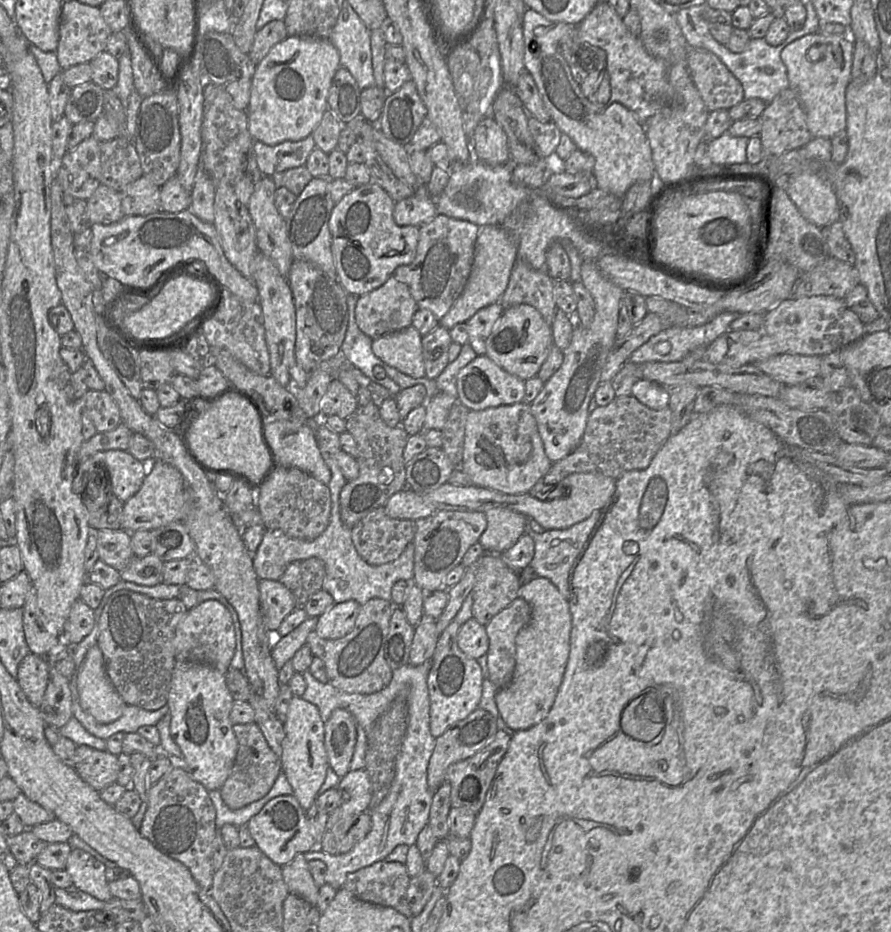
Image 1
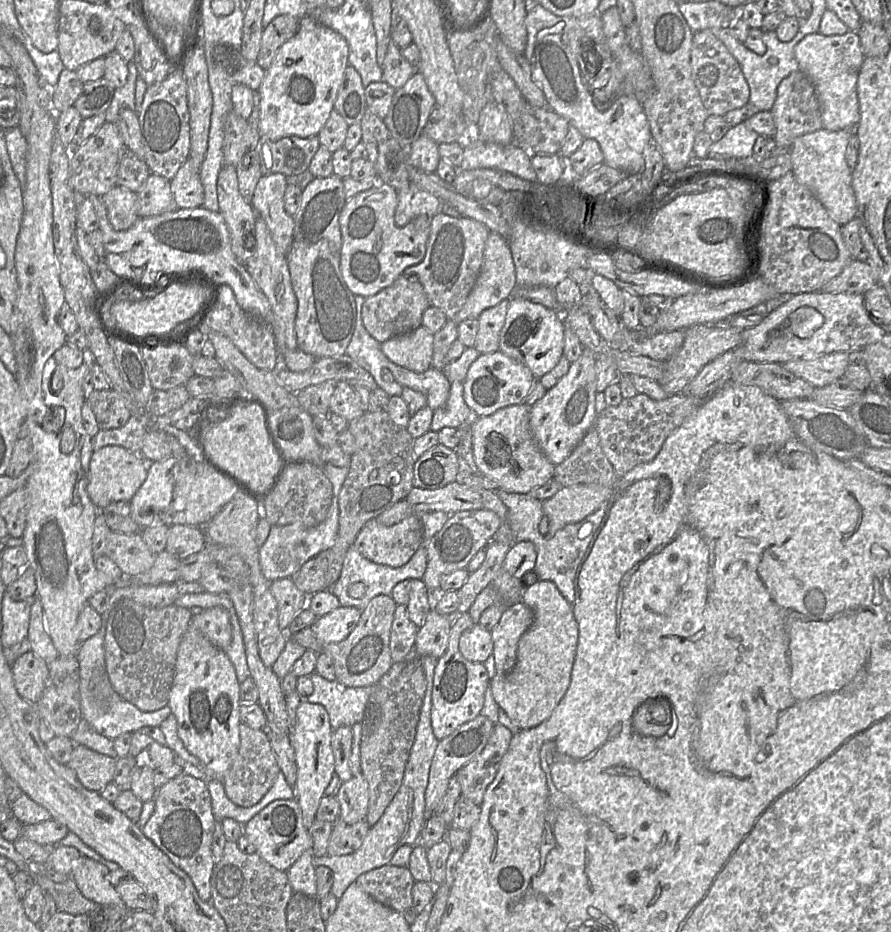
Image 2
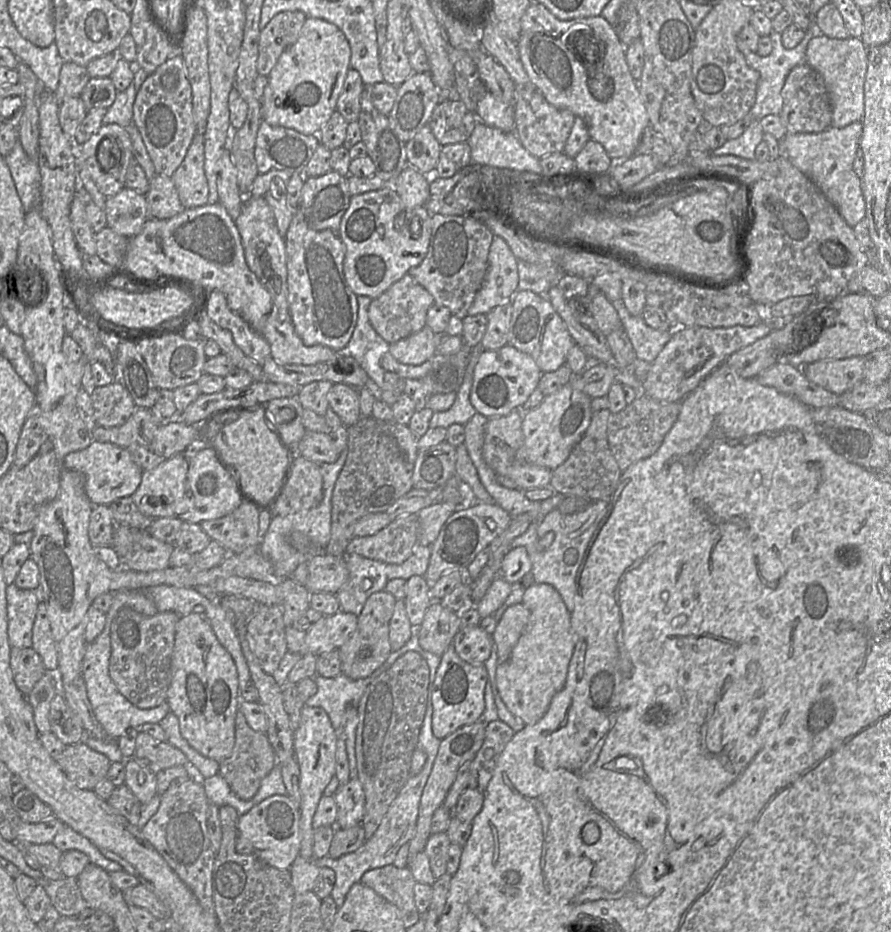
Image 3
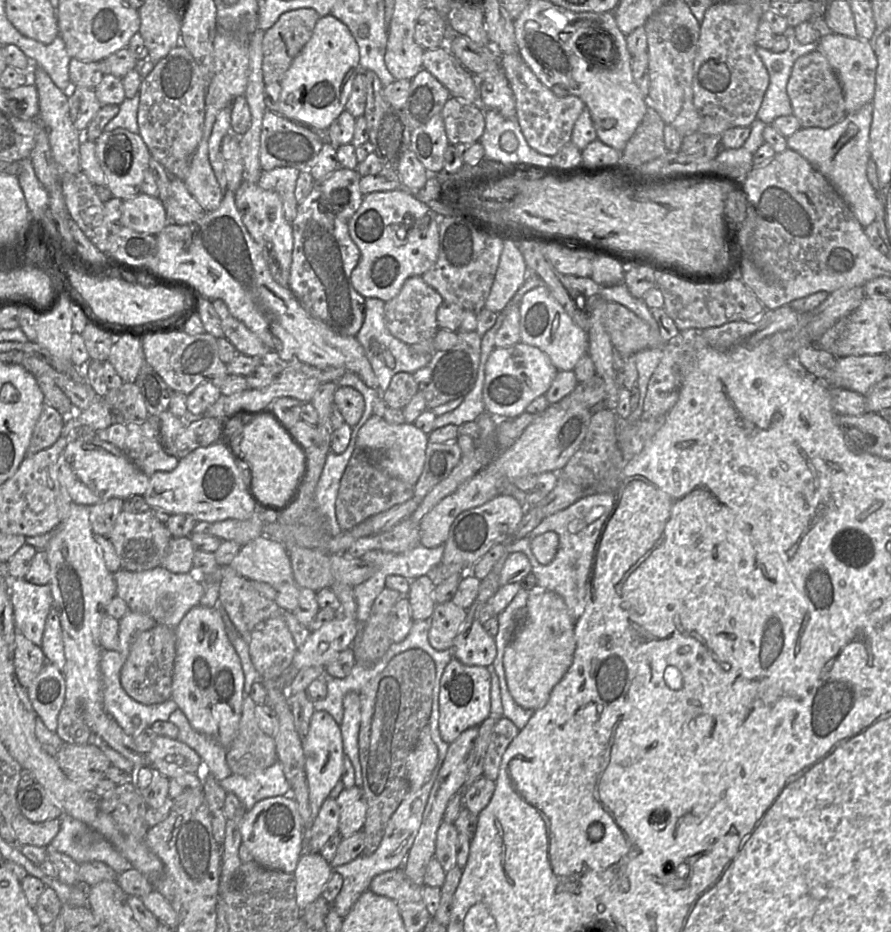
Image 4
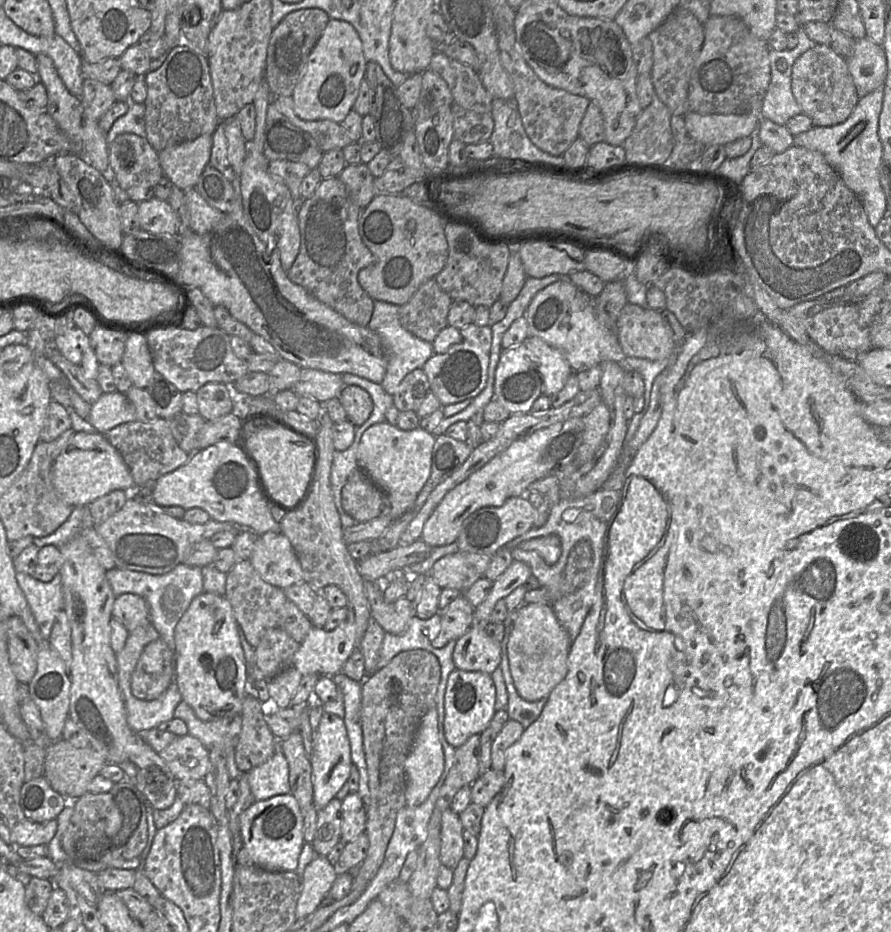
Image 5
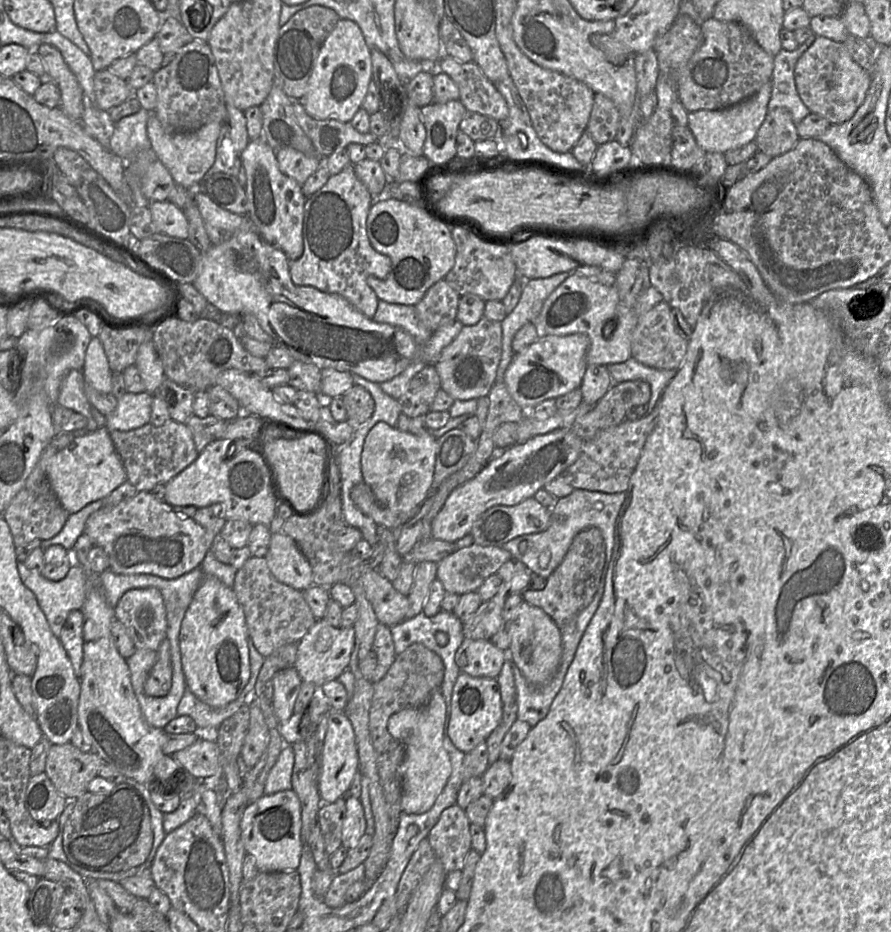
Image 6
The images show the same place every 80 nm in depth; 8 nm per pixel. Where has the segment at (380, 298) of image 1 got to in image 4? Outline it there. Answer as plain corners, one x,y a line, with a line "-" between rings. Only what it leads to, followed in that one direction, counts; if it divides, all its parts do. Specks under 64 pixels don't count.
412,276
403,283
395,297
385,302
386,327
394,337
408,345
433,339
439,330
436,312
443,302
442,296
429,286
421,276

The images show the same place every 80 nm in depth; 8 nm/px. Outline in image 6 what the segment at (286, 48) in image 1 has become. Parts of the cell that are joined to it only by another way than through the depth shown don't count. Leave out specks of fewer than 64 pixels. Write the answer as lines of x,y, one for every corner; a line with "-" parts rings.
340,19
320,48
306,92
297,100
315,119
350,122
361,108
370,82
371,49
357,23

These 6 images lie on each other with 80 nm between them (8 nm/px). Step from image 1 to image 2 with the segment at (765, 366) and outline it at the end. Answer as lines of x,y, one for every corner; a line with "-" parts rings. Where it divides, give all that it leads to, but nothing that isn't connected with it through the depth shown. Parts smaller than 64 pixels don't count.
835,352
814,358
787,361
782,363
782,366
814,387
823,387
843,376
851,355
849,352

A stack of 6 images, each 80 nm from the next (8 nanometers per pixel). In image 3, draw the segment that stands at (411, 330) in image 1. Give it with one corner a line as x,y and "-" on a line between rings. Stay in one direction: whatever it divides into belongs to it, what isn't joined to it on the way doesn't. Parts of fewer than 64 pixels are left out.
426,325
419,332
390,343
389,353
403,364
420,365
437,353
440,335

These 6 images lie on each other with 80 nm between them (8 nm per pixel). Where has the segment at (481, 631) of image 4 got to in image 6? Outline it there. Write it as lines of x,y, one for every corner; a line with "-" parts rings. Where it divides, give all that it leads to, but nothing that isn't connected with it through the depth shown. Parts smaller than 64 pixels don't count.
464,637
455,653
460,671
474,677
497,678
505,661
505,652
485,639

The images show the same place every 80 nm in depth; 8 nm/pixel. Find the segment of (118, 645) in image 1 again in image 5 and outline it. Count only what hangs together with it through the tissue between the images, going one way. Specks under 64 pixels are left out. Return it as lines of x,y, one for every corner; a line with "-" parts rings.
162,638
148,643
132,672
130,688
134,697
144,701
159,698
169,687
174,673
174,651
172,651

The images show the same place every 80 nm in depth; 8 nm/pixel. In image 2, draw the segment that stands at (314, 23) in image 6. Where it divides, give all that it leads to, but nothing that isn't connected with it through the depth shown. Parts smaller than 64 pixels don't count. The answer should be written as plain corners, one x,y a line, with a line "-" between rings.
280,15
264,28
256,59
260,68
264,71
270,68
279,48
297,33
300,19
290,15

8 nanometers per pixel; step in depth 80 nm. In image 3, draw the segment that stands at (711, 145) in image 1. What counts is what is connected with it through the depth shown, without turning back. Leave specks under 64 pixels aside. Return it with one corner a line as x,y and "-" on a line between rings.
752,120
745,131
737,138
712,151
716,156
733,155
744,159
755,159
755,149
763,139
763,129
759,120

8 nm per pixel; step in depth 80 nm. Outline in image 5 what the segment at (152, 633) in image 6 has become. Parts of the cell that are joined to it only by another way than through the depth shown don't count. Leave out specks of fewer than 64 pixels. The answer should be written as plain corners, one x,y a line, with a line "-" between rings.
131,593
115,597
112,617
119,620
129,632
151,623
147,602

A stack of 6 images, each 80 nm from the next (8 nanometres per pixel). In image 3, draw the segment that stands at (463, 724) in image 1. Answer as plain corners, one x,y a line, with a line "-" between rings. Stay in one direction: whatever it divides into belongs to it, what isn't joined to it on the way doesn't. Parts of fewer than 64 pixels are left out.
480,718
474,723
462,726
454,733
441,740
431,775
428,778
428,782
422,794
417,832
409,844
409,860
415,857
418,853
424,851
426,844
432,835
431,824
434,813
443,806
446,796
454,784
461,766
463,766
465,763
470,763
482,747
485,739
486,726
487,723

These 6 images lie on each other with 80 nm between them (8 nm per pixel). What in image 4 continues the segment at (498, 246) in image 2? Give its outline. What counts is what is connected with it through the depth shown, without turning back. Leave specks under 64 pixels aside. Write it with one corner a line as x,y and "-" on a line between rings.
501,235
499,238
503,240
503,250
494,282
484,304
484,308
497,313
509,304
528,274
528,267
516,243

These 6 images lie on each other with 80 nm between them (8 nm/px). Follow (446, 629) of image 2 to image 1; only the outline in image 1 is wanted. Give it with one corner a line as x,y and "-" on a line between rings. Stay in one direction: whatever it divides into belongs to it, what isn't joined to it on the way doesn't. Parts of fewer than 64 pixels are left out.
424,615
415,627
408,663
418,666
425,661
431,661
440,634
436,628
436,619

